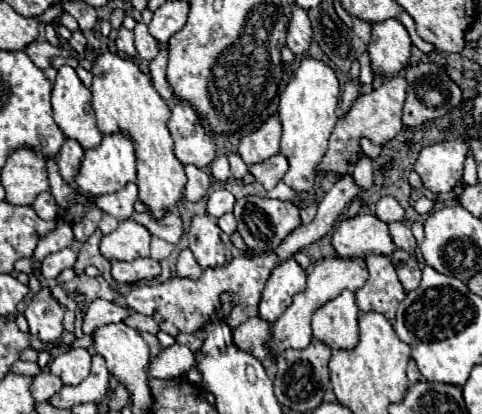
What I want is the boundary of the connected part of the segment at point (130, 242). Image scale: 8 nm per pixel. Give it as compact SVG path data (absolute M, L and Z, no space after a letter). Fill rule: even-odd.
M135 220L119 222L117 230L103 236L101 254L107 260L135 260L141 256L149 256L151 234L145 226Z

